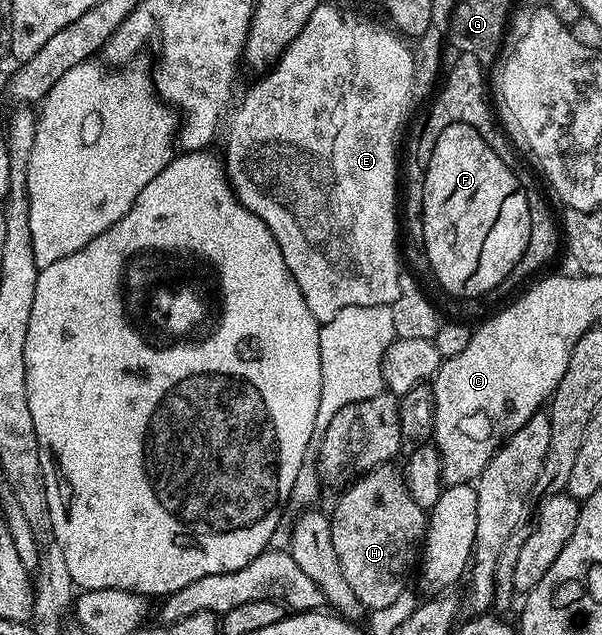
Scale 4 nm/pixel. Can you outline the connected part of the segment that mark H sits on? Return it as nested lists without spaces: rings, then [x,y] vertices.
[[[394,464],[378,465],[361,477],[355,478],[342,490],[335,510],[330,510],[333,551],[337,551],[337,563],[341,563],[341,575],[349,582],[353,595],[361,599],[364,610],[372,611],[386,607],[396,601],[408,588],[407,576],[412,576],[421,557],[423,539],[427,535],[428,514],[417,504],[407,491],[407,483],[402,472],[395,470]]]

